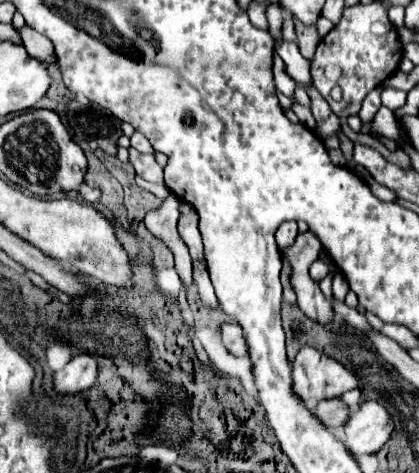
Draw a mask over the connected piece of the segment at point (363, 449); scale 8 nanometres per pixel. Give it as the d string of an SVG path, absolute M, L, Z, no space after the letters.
M366 401L354 411L346 425L344 447L354 455L376 453L394 433L394 421L388 409L378 401Z

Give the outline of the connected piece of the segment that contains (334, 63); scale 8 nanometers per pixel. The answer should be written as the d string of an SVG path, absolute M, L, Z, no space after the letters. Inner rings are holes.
M368 3L346 7L340 23L320 41L312 59L312 83L326 97L332 111L346 119L358 115L364 97L394 75L402 61L402 43L398 29L390 23L384 5ZM340 87L342 97L332 99L332 89Z

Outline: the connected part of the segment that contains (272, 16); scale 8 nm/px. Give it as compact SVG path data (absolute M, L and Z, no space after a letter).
M268 5L268 11L266 11L266 15L268 15L268 33L274 37L274 41L282 41L282 9L276 9L274 5Z

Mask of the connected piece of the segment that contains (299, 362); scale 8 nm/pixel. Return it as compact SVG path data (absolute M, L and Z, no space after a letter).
M308 345L298 351L292 363L292 377L296 395L304 401L334 399L360 387L358 377L342 363Z

